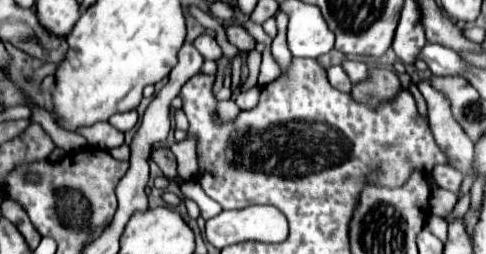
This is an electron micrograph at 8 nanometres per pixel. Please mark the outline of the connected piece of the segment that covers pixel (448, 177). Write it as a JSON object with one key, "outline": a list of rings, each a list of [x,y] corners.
{"outline":[[[436,164],[432,168],[432,178],[438,186],[442,186],[446,190],[452,190],[452,192],[458,192],[460,182],[462,182],[462,174],[456,172],[450,164]]]}

